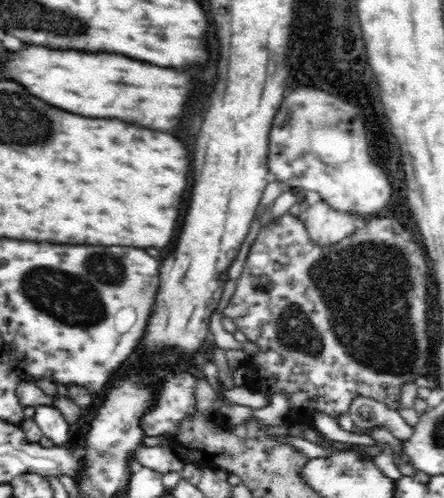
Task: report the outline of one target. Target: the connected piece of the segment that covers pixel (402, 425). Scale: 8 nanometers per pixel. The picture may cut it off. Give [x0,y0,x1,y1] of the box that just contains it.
[347,396,413,441]

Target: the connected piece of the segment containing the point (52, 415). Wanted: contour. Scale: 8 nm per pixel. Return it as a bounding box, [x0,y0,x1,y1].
[33,405,72,446]

